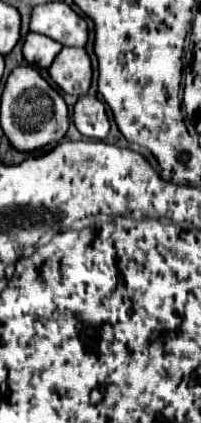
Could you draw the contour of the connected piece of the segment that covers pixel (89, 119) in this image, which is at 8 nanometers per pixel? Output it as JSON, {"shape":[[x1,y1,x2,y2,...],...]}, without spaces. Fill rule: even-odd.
{"shape":[[84,95,74,105,72,121,76,129,90,139,106,139,110,131,110,121,106,115,106,107,102,101,98,101,92,95]]}

